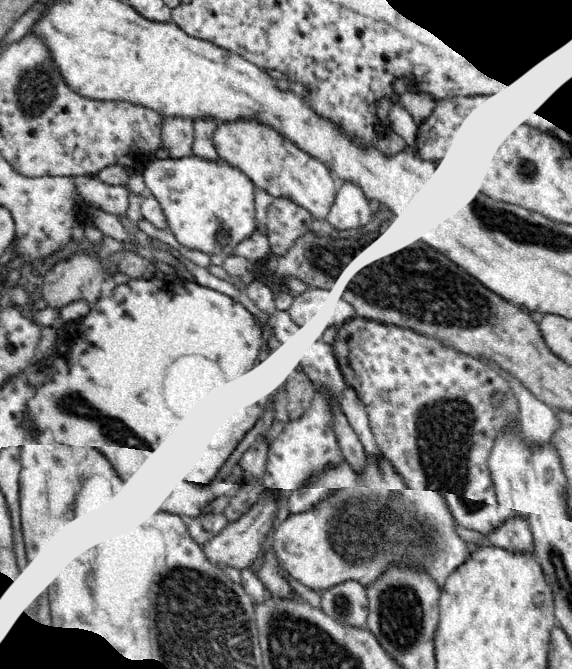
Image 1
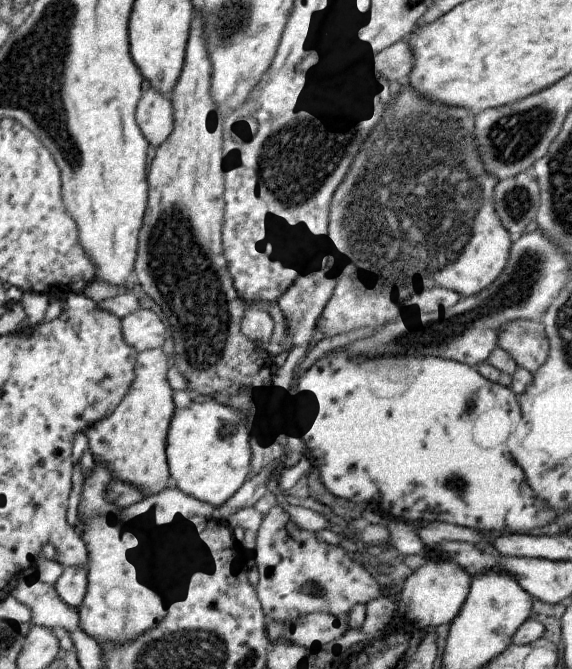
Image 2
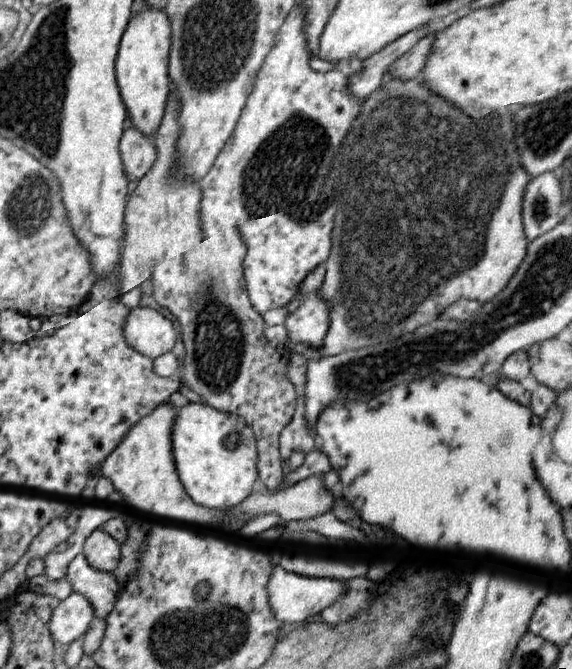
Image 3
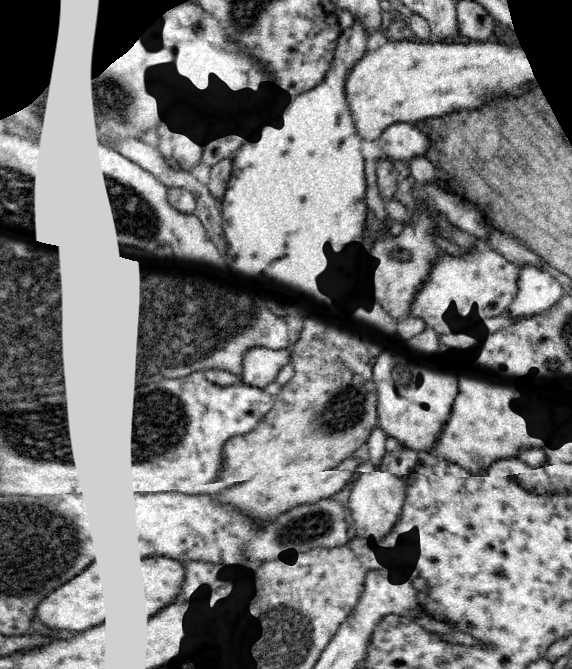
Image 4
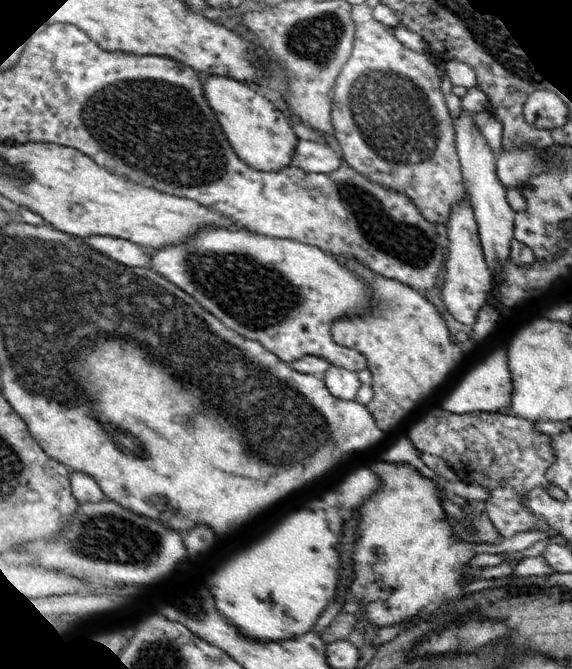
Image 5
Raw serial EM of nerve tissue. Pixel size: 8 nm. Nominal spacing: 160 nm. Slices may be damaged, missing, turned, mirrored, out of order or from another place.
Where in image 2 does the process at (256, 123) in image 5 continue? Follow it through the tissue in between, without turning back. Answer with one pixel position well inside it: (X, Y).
(164, 15)

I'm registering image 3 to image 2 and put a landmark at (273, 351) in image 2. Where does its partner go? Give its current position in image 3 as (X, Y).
(285, 358)

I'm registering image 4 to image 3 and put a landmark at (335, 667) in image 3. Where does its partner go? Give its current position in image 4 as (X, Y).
(569, 210)

